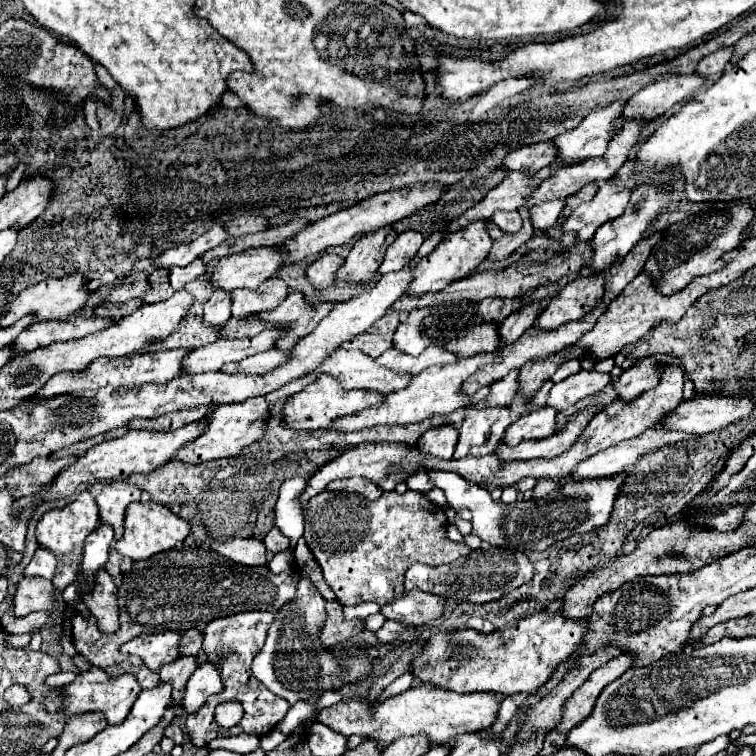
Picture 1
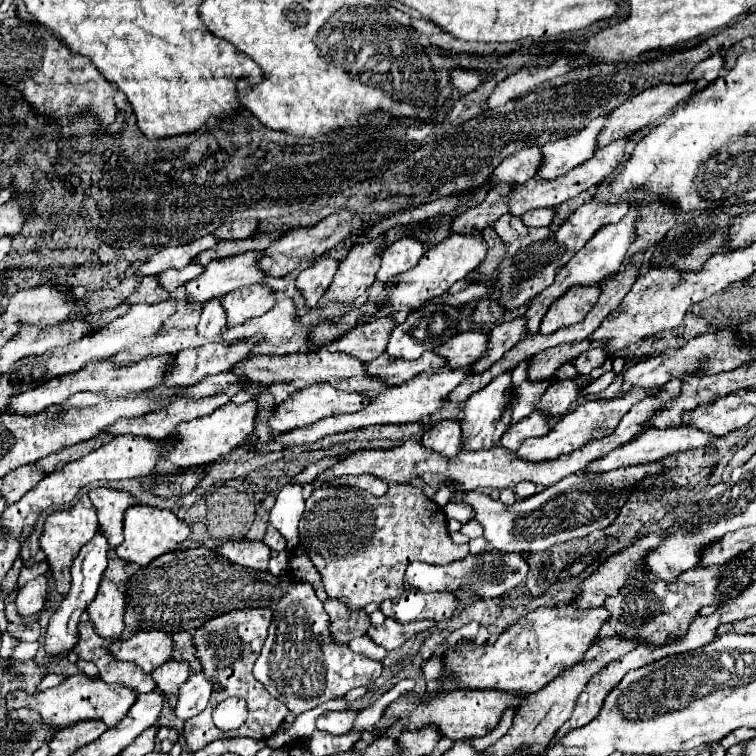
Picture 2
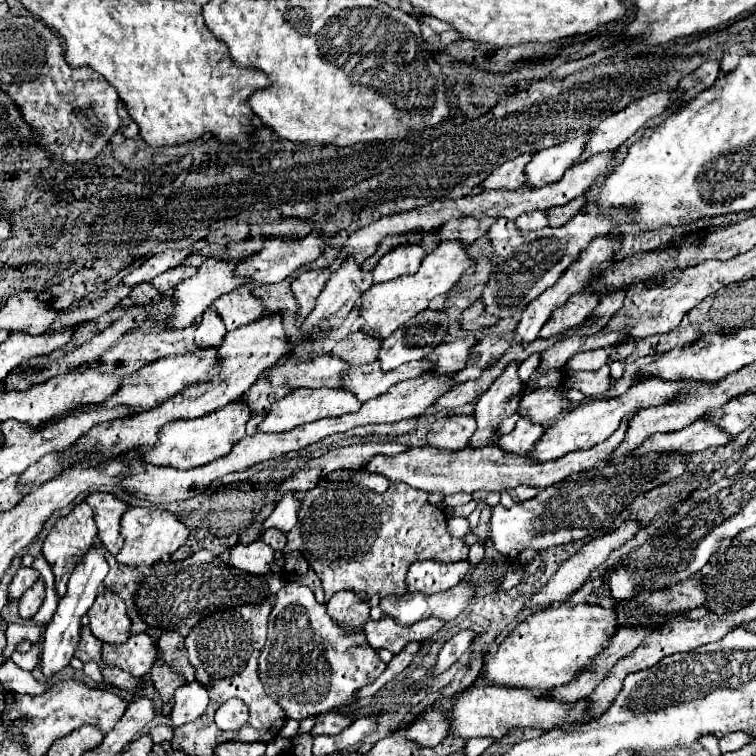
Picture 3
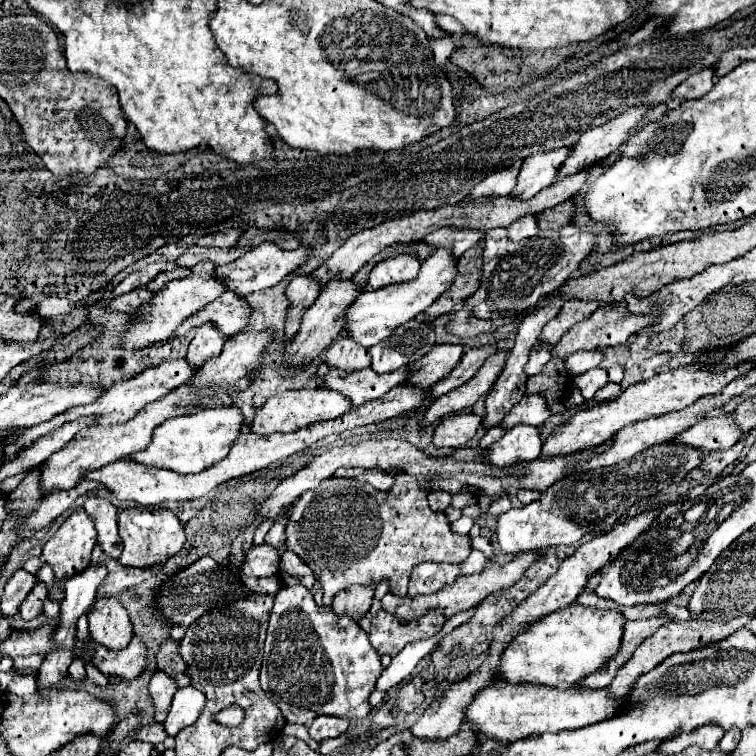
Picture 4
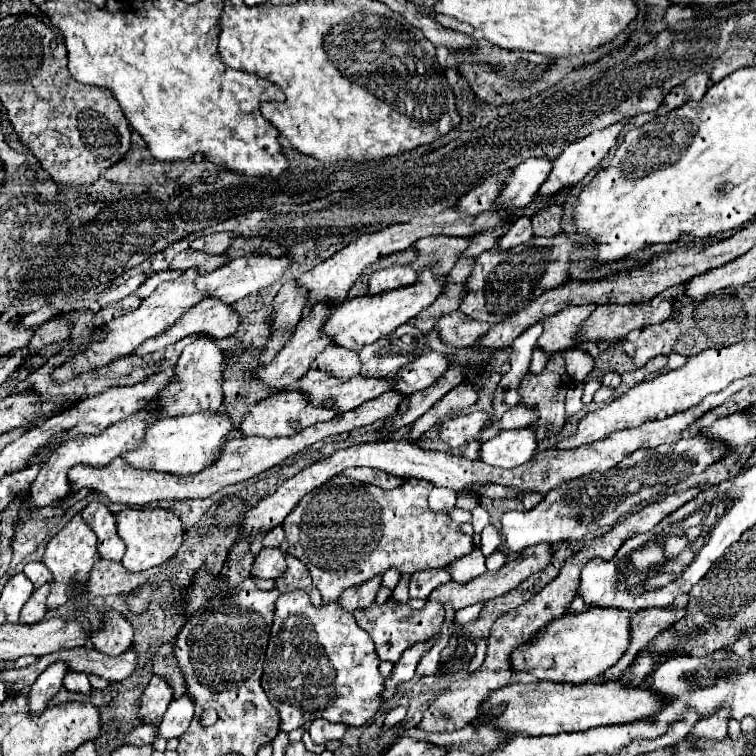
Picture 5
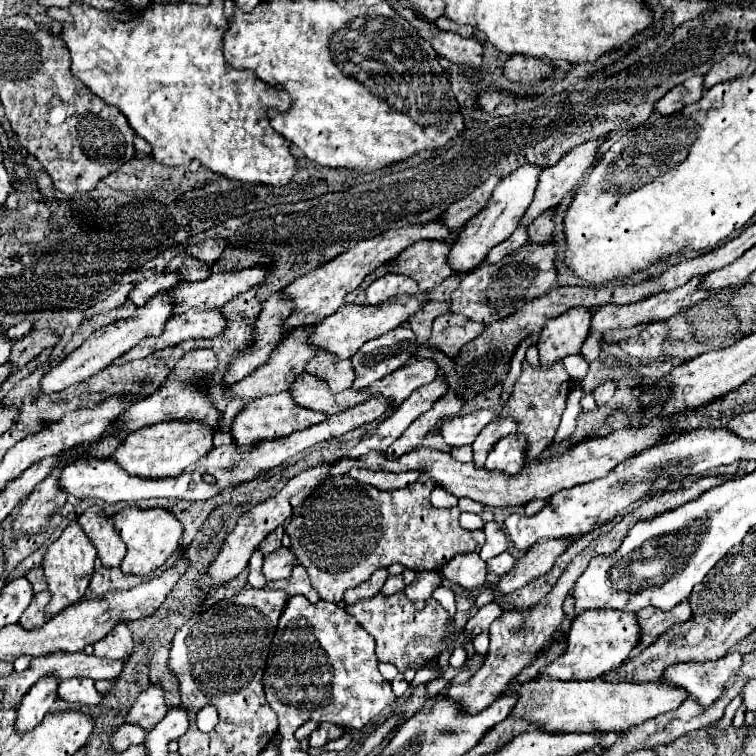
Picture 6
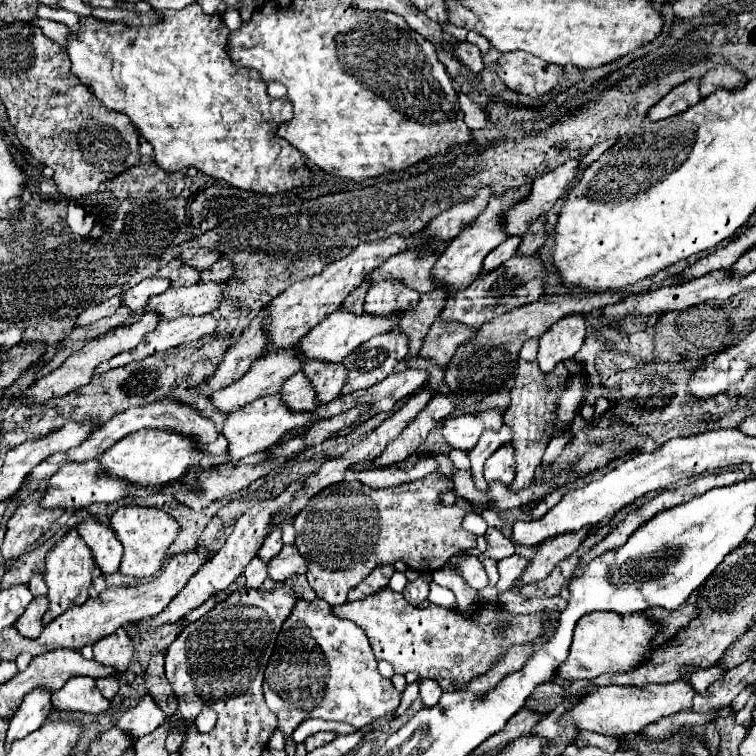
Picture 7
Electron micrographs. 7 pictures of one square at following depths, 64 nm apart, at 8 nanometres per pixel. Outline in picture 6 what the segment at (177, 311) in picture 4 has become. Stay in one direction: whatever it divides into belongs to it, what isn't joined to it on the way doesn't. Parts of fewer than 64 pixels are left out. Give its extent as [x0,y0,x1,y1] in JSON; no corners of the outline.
[40,288,174,392]

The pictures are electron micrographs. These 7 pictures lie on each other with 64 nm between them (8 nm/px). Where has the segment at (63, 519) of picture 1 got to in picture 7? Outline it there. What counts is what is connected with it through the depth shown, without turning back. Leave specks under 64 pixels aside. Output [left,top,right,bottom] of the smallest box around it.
[44,530,96,624]

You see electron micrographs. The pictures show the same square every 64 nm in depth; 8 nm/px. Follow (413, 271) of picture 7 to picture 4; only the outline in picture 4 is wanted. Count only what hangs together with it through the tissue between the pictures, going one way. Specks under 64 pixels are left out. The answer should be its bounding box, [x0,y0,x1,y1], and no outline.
[424,228,484,258]

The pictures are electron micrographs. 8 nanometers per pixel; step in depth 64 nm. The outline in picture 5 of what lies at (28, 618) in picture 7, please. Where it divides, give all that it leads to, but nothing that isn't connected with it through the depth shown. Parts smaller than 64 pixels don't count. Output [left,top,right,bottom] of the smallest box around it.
[20,584,50,624]

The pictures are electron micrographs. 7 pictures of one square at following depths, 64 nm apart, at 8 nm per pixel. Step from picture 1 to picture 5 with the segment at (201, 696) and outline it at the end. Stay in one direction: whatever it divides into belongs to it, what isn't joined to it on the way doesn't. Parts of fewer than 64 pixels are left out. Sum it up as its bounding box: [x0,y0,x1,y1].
[152,692,194,752]

